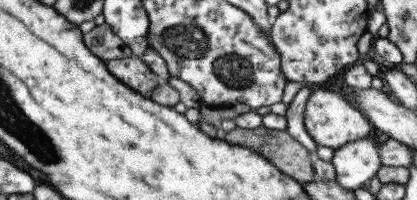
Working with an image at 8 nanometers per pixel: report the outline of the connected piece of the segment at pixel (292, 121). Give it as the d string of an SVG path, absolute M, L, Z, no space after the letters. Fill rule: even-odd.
M303 86L292 102L287 105L287 133L296 139L306 150L314 156L317 150L317 144L307 133L304 123L305 106L310 98L312 91L308 87Z

